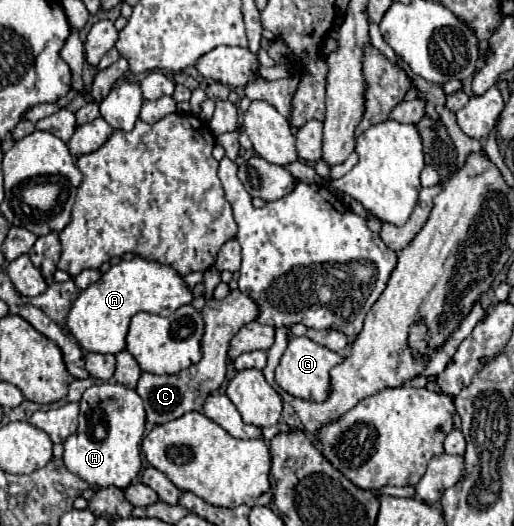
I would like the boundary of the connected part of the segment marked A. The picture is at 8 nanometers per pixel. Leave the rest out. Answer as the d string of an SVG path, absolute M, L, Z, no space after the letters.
M136 256L130 262L122 260L114 264L100 276L98 282L90 284L78 294L70 306L70 314L66 316L66 328L84 350L98 354L118 354L126 348L128 324L136 312L170 316L174 310L190 302L192 292L172 266Z

